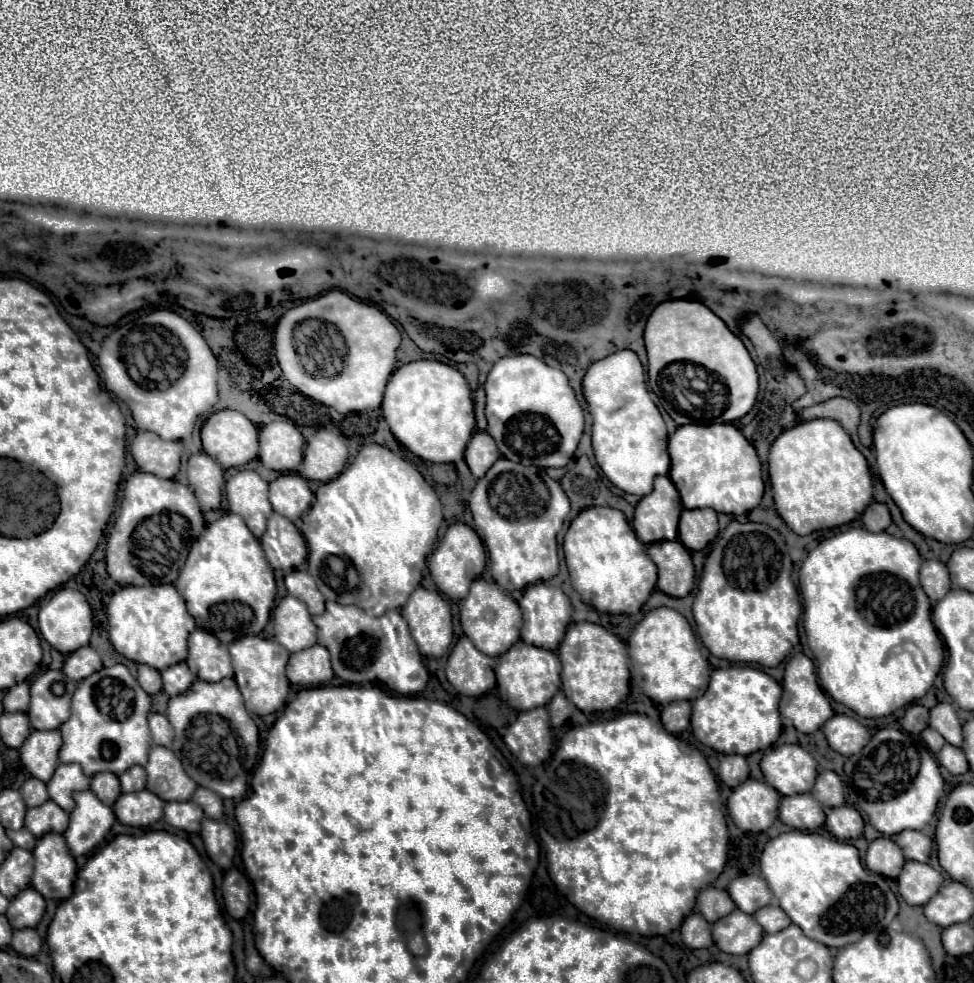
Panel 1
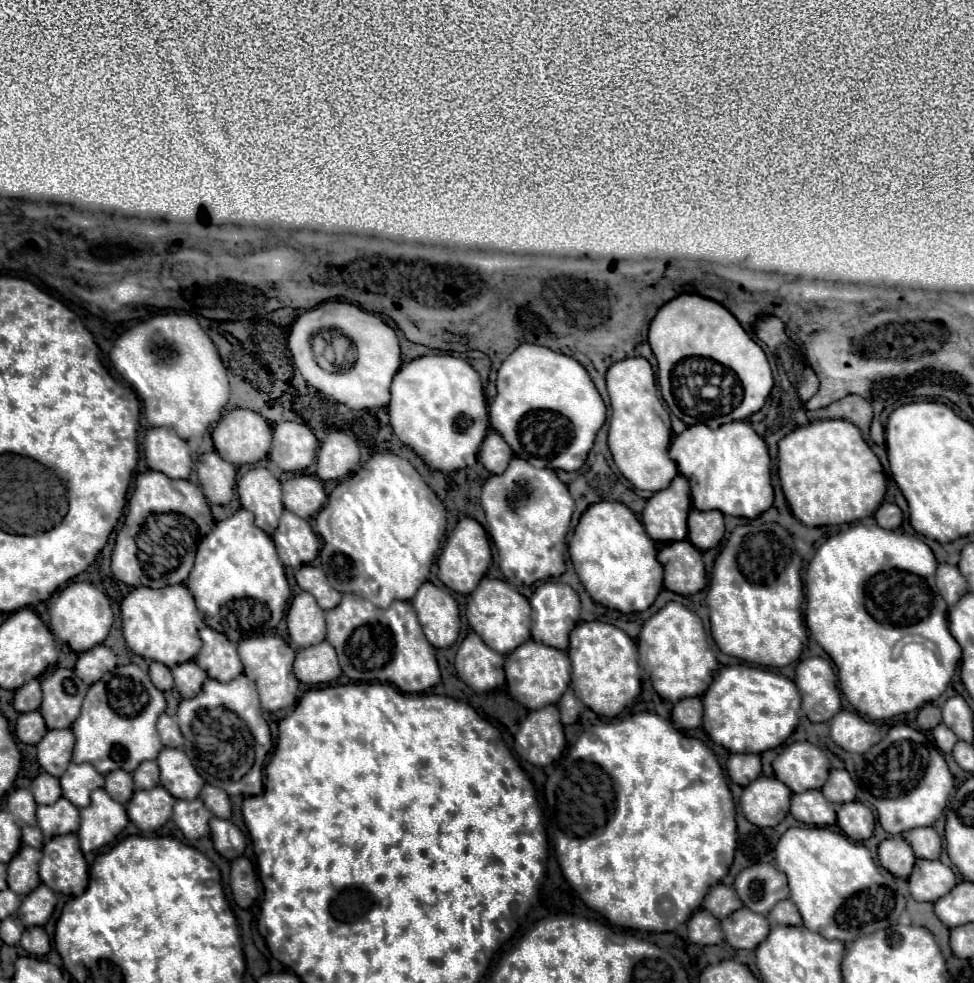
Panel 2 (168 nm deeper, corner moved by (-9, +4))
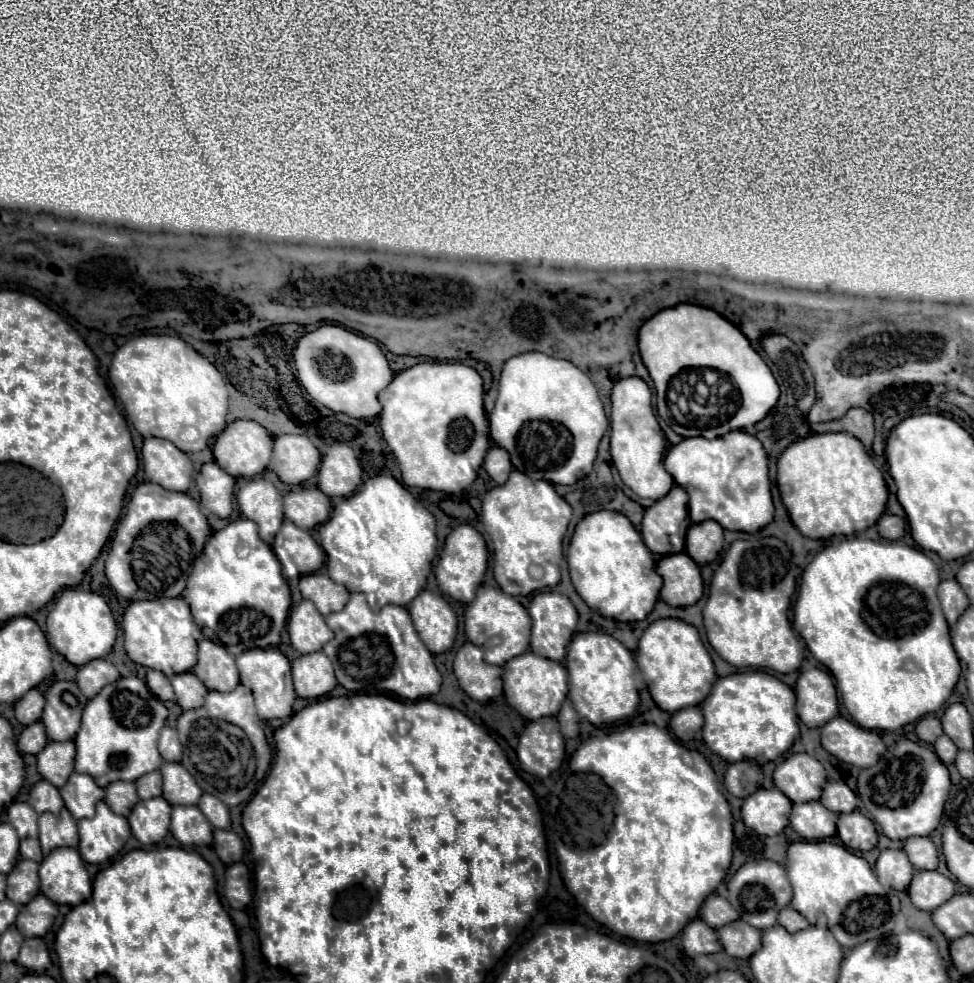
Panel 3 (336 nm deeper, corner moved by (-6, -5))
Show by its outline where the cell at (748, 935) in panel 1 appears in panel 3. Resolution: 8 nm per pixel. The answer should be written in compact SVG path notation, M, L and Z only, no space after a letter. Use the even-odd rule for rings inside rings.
M741 920L723 926L721 930L717 930L717 934L723 950L733 958L747 960L761 948L761 932Z

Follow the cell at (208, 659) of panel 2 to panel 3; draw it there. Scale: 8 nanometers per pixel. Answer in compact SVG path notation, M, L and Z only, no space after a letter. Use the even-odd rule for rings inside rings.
M201 638L197 658L199 660L193 668L193 674L197 674L197 678L201 678L209 690L231 692L239 684L235 658L221 644Z

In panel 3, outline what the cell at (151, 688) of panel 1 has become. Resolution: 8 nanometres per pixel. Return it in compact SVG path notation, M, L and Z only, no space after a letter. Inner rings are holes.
M147 670L147 686L149 690L159 698L159 700L173 700L173 688L171 682L165 678L165 674L157 672L157 670Z

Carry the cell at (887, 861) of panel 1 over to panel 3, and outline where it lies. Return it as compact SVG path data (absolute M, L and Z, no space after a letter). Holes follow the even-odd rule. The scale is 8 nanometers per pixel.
M883 850L875 864L877 878L883 886L893 890L907 890L913 878L913 864L903 850Z

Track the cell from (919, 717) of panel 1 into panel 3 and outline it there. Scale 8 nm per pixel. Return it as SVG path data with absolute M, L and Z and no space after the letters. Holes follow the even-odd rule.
M925 716L925 718L921 718L917 722L915 732L917 732L917 736L919 736L921 742L933 744L943 734L943 728L941 728L941 722L935 716Z

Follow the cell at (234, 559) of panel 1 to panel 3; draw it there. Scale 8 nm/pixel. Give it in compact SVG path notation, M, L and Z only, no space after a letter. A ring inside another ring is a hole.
M247 518L233 520L207 540L203 554L193 561L193 570L189 574L183 598L191 606L191 614L201 632L209 640L225 646L225 650L233 656L239 656L241 652L251 648L277 646L281 642L281 630L285 628L287 614L291 608L291 590L281 574L281 564L273 554L271 546L261 542L257 534L257 524Z

